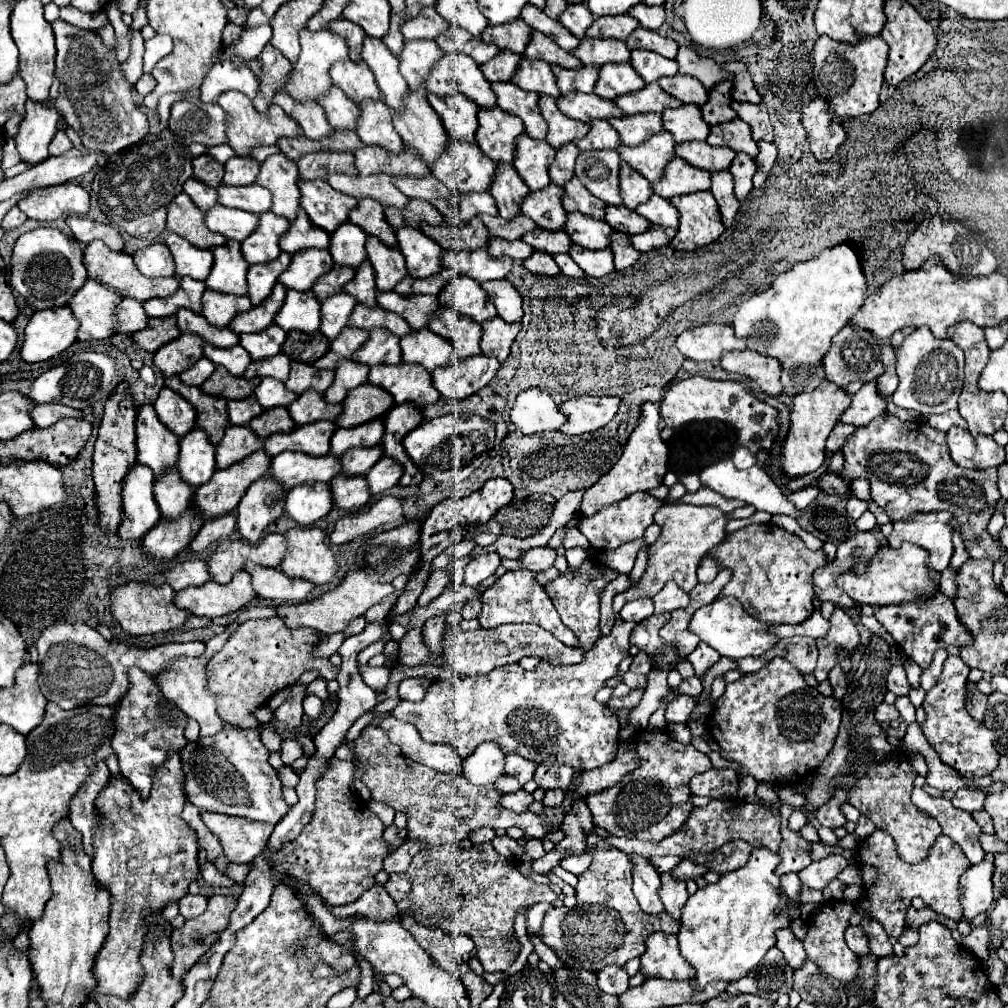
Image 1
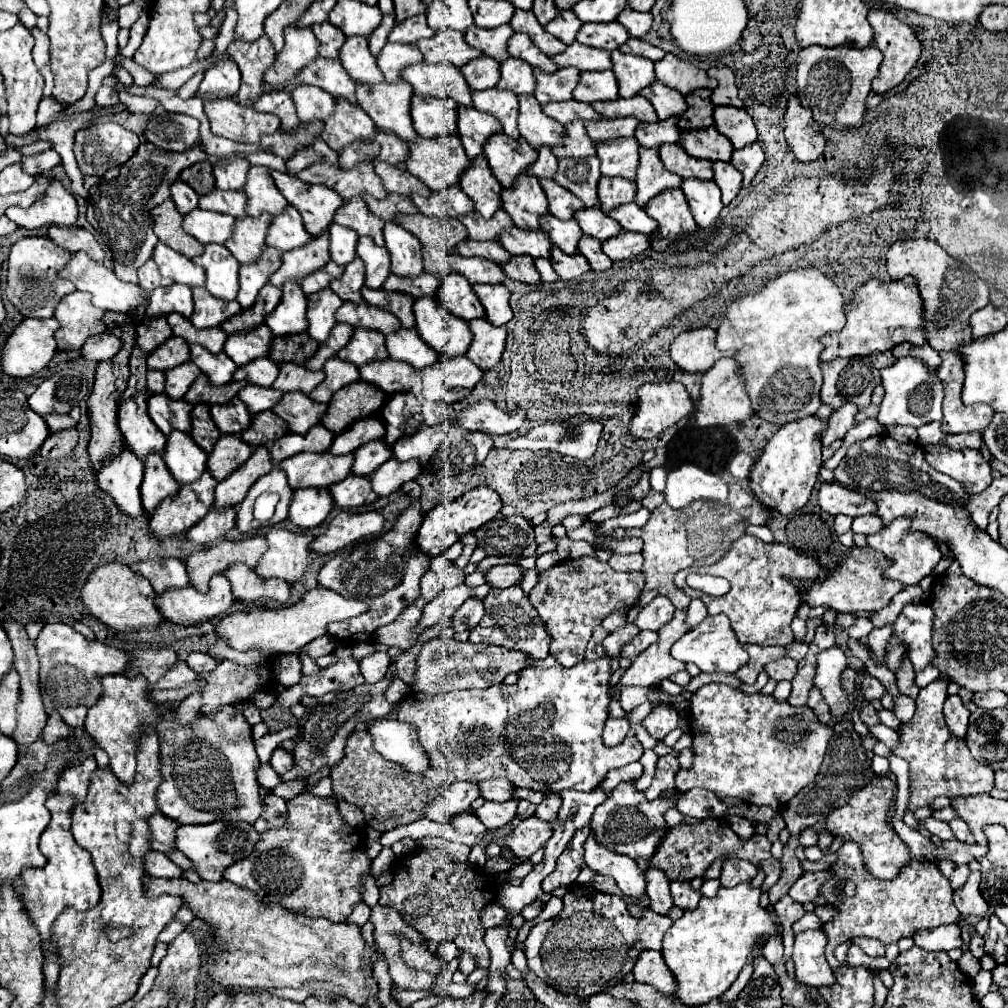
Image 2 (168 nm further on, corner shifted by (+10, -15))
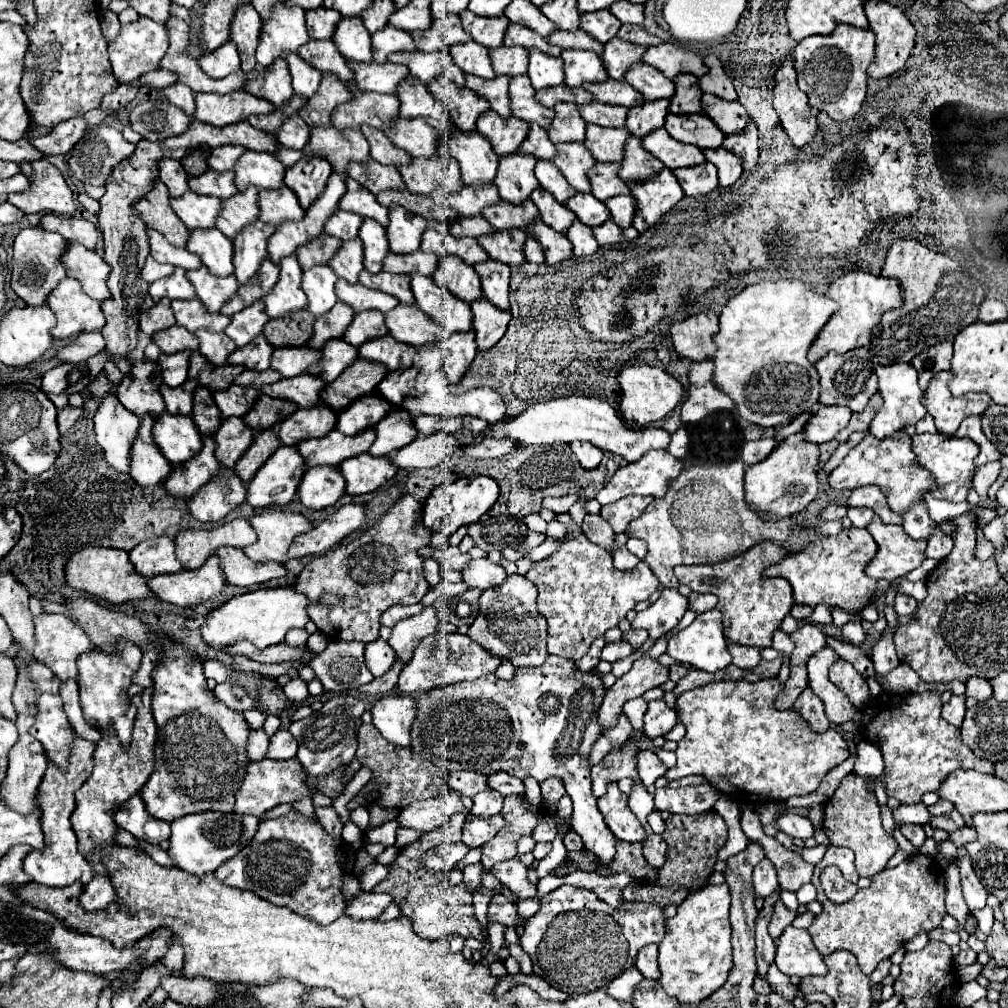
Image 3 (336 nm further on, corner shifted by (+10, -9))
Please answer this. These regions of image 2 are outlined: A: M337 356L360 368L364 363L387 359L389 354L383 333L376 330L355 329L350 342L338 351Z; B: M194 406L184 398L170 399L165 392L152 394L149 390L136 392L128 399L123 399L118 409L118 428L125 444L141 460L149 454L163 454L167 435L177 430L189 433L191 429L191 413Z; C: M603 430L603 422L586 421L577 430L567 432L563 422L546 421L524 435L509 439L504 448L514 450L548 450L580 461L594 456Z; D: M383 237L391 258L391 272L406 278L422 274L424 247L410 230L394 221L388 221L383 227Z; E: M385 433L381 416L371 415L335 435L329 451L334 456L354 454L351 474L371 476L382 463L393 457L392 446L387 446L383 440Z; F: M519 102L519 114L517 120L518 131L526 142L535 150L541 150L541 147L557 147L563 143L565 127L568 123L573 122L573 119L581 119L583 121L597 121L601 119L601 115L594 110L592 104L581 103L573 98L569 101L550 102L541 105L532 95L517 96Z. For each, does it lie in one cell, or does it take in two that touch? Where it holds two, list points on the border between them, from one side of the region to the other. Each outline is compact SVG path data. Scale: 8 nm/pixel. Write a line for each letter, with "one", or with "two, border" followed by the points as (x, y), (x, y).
A: one
B: two, border (152, 394), (148, 400), (147, 412), (153, 423), (166, 435)
C: one
D: one
E: two, border (382, 439), (378, 438), (368, 441), (360, 445), (353, 453)
F: two, border (541, 105), (541, 110), (544, 113), (563, 125)

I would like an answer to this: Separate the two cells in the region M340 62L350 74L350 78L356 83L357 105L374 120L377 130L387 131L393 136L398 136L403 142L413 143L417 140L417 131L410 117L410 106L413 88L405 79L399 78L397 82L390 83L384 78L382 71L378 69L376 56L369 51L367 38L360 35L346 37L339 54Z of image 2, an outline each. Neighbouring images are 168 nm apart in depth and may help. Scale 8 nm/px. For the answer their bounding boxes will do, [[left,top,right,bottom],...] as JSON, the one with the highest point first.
[[339,36,385,85],[355,79,417,144]]

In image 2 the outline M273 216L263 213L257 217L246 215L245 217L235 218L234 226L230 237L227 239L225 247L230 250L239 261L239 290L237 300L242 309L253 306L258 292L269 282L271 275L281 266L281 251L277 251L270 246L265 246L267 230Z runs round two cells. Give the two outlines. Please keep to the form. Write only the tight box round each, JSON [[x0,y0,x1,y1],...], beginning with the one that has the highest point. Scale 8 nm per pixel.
[[225,213,273,265],[237,246,281,309]]

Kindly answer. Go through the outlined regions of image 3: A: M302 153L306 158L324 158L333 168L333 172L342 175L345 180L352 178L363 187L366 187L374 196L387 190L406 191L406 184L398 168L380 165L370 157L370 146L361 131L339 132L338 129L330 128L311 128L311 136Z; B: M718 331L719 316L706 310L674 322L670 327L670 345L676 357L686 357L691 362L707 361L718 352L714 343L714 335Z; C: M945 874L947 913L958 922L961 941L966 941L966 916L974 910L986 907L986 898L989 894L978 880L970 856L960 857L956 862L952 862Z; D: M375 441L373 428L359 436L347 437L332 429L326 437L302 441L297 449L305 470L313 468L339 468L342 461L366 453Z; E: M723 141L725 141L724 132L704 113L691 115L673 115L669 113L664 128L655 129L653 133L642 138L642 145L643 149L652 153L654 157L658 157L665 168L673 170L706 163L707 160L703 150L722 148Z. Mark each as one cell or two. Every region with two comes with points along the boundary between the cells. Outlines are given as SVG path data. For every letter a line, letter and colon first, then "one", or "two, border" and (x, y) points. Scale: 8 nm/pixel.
A: two, border (371, 158), (362, 163), (353, 162), (347, 168), (349, 177)
B: one
C: two, border (956, 861), (961, 893), (965, 905), (970, 912)
D: one
E: two, border (665, 127), (665, 130), (677, 140), (703, 149)

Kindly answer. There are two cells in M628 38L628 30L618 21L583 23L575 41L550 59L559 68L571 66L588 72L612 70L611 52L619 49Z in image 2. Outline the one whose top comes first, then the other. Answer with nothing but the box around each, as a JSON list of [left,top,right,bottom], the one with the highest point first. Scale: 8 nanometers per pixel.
[[575,21,629,52],[550,41,612,71]]

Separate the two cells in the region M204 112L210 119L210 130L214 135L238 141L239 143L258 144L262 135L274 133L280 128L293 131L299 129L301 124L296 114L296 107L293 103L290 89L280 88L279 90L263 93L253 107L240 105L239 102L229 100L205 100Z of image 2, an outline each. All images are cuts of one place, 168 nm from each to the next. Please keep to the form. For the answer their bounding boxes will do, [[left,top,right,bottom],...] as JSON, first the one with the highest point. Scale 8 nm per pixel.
[[254,88,301,131],[203,99,281,144]]

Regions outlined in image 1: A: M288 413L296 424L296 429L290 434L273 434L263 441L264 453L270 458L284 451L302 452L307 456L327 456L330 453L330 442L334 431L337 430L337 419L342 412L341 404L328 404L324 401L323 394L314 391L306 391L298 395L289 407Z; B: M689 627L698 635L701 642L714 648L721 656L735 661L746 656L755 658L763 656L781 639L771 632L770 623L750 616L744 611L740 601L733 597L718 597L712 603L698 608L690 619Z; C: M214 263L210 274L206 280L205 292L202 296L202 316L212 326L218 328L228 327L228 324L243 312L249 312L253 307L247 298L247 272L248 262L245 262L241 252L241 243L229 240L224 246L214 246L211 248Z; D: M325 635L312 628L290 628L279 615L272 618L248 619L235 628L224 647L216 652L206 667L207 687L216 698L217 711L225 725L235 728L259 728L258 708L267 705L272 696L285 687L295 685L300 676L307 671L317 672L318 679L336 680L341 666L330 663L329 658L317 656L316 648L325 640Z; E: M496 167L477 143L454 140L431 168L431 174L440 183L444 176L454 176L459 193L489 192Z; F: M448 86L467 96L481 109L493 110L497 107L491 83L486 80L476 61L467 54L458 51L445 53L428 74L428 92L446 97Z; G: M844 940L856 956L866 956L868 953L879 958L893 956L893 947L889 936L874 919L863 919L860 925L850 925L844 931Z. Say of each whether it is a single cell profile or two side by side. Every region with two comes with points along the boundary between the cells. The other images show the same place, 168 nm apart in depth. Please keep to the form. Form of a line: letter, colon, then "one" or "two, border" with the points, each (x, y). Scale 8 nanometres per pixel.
A: two, border (335, 424), (328, 420), (318, 420), (297, 427)
B: one
C: two, border (205, 290), (212, 289), (221, 293), (246, 296)
D: one
E: one
F: one
G: two, border (861, 924), (868, 939), (868, 949), (871, 952)

